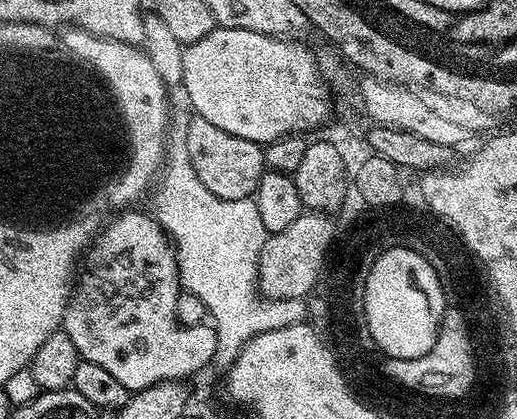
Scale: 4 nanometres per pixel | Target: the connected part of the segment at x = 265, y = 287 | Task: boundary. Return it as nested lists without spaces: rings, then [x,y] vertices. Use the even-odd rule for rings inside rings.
[[[302,212],[283,232],[269,234],[259,256],[258,291],[269,300],[309,296],[321,272],[321,250],[326,250],[328,242],[329,216],[321,212]]]

